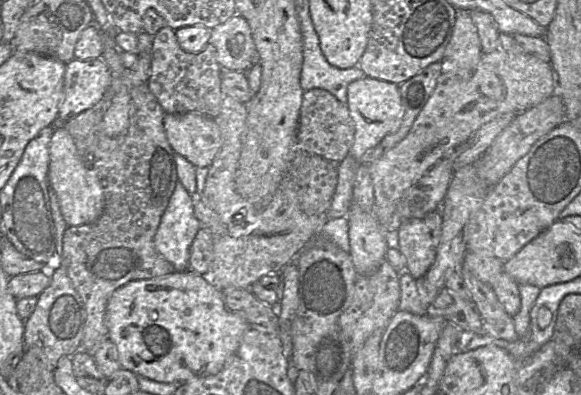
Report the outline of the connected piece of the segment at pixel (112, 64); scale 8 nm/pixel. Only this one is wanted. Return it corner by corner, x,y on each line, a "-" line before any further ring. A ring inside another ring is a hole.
103,34
103,42
104,49
101,58
111,71
111,84
96,105
68,121
65,126
74,137
75,145
85,166
98,177
104,193
105,206
102,215
97,220
84,225
67,227
63,235
61,255
54,262
64,267
73,288
83,302
86,320
80,349
89,353
93,353
102,342
108,339
106,307
111,294
117,288
133,280
150,279
176,272
174,266
157,252
154,245
154,236
178,181
174,151
167,140
163,125
165,112
149,90
147,83
144,83
130,89
131,109
127,132
116,139
98,133
98,125
110,107
113,97
122,87
126,87
123,85
122,76
127,70
121,59
122,51
116,46
114,39
-
89,153
94,154
93,159
88,159

